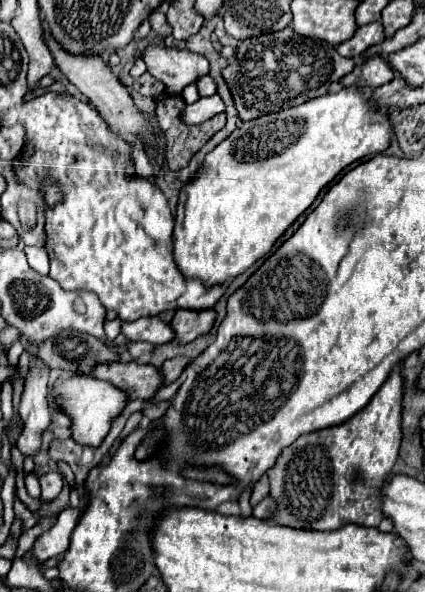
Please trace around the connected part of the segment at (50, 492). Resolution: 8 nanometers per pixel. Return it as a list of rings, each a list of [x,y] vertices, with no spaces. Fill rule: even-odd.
[[[47,472],[39,478],[41,482],[41,498],[53,500],[61,492],[61,474],[59,472]]]

